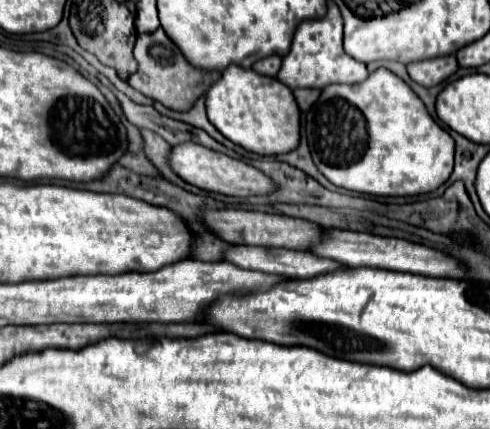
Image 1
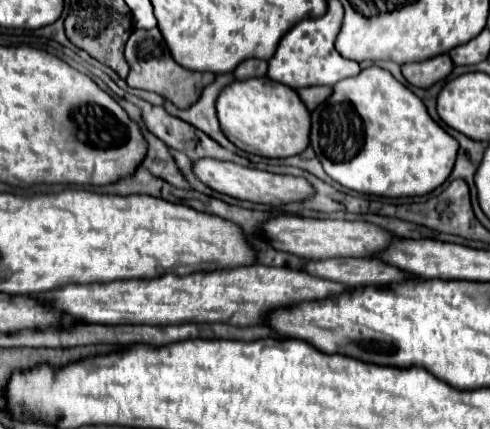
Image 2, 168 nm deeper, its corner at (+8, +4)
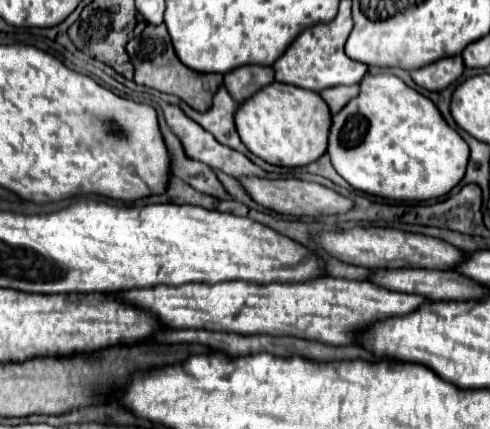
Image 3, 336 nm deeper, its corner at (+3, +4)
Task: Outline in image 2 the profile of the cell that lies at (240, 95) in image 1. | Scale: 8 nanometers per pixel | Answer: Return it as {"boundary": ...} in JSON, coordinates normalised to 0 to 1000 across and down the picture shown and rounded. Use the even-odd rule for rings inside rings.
{"boundary":[[[547,179],[473,189],[445,221],[441,259],[457,315],[502,357],[547,371],[580,371],[612,361],[629,343],[633,259],[596,203],[559,193]]]}

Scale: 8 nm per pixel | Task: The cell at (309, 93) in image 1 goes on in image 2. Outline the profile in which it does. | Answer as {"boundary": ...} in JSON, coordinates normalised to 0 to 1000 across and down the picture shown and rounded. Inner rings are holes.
{"boundary":[[[620,203],[620,207],[608,207],[608,221],[624,240],[624,249],[637,259],[645,254],[645,245],[661,240],[678,221],[678,203]]]}

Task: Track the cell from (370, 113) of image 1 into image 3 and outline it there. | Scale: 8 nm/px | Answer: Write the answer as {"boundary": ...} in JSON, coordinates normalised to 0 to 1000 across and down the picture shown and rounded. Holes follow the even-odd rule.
{"boundary":[[[798,170],[741,179],[733,193],[733,221],[676,273],[667,357],[684,399],[720,441],[810,469],[871,469],[912,455],[945,417],[957,371],[953,333],[908,287],[884,235],[831,203]]]}

